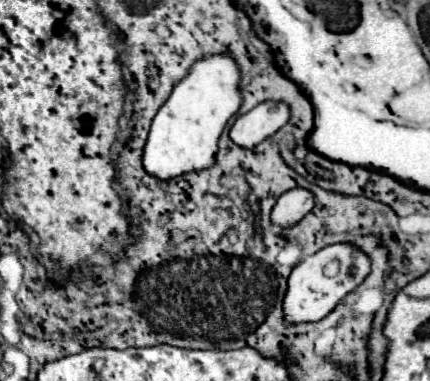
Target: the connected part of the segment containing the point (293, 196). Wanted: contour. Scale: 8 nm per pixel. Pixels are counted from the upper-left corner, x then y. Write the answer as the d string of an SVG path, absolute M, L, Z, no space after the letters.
M294 188L278 198L278 202L274 204L274 208L270 212L270 222L276 228L284 230L284 228L298 224L312 208L314 208L312 192L308 192L304 188Z

